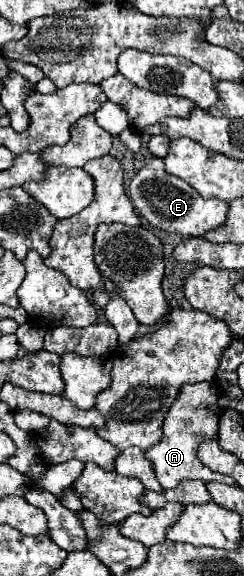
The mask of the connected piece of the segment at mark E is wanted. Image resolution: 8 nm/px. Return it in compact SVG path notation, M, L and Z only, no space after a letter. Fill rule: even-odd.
M146 157L142 169L134 175L128 189L138 215L144 217L152 227L168 233L178 233L182 237L202 237L226 221L228 203L212 197L200 197L200 193L196 193L196 189L192 189L186 181L166 173L164 159L160 157Z

